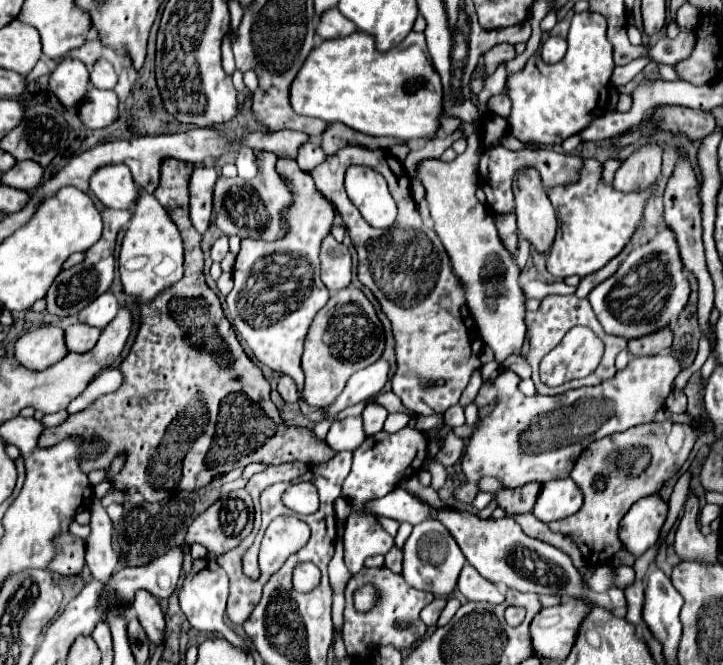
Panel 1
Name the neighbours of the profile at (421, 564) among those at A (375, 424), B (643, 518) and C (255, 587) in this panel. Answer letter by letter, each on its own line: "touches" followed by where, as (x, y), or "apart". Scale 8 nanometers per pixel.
A: apart
B: apart
C: apart

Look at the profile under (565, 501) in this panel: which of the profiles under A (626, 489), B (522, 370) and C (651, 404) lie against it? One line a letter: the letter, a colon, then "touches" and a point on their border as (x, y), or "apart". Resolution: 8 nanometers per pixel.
A: touches (578, 509)
B: apart
C: touches (555, 479)

